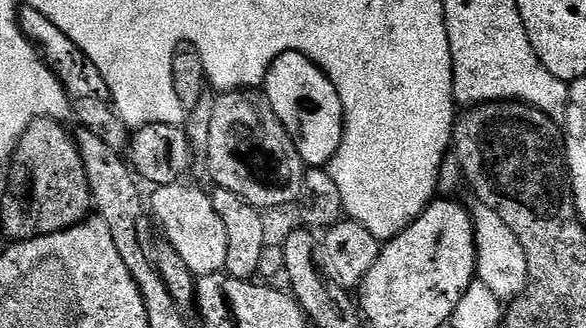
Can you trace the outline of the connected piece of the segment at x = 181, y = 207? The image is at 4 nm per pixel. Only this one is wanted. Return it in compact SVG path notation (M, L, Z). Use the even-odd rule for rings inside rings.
M181 181L155 188L152 199L150 195L150 214L159 230L164 230L163 238L186 261L193 275L221 274L226 265L226 225L222 225L222 217L214 210L211 194L186 184Z

